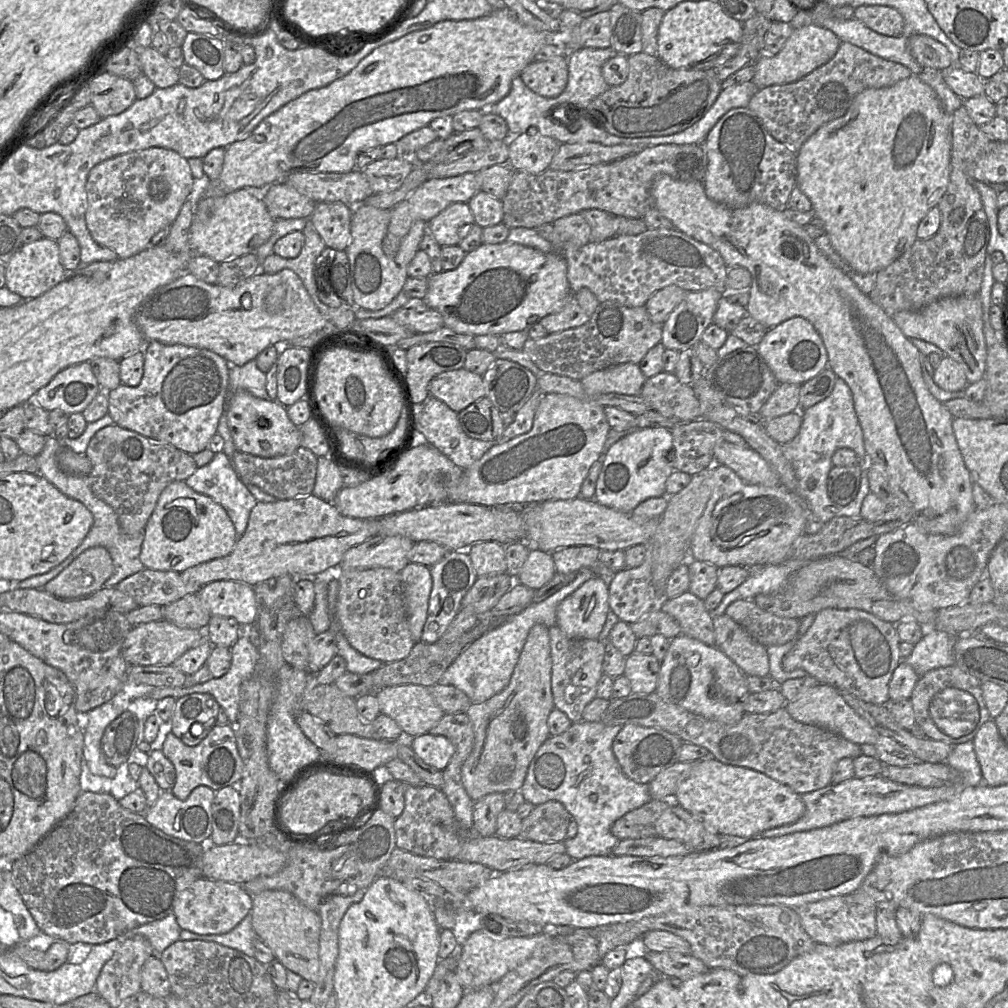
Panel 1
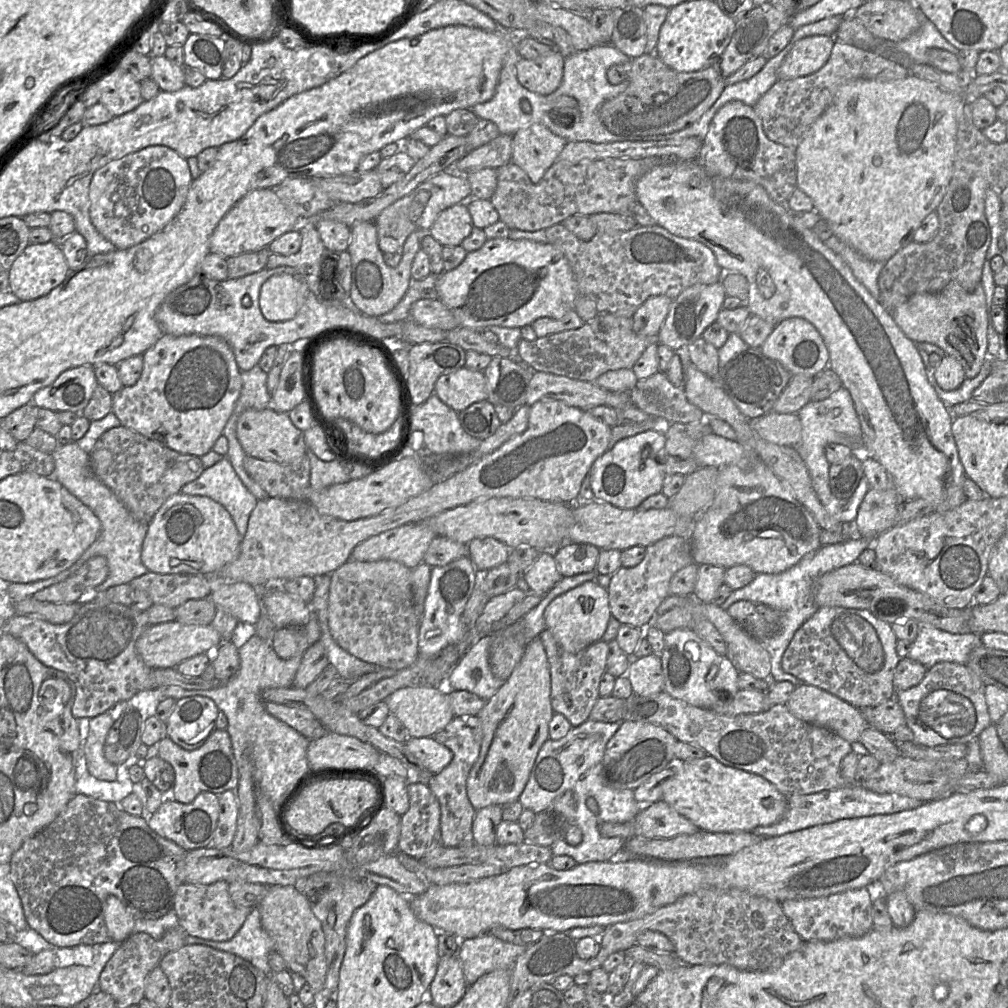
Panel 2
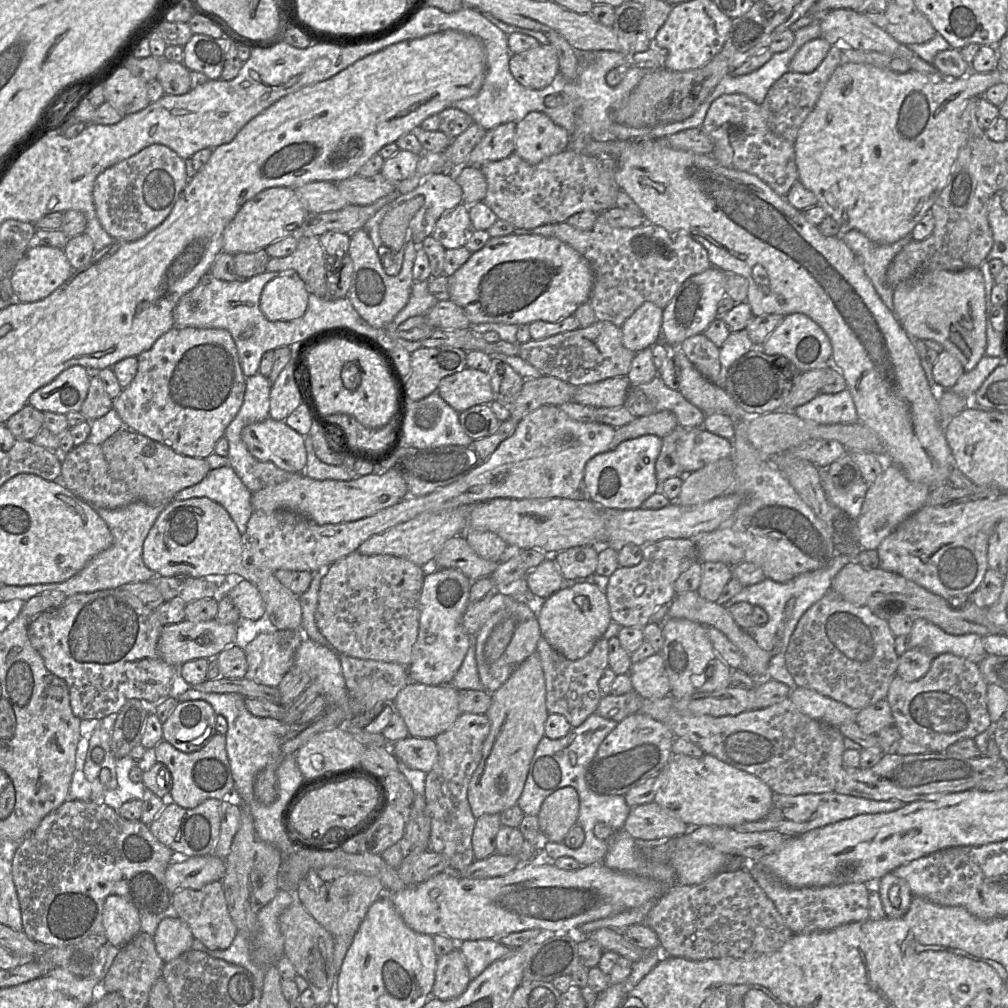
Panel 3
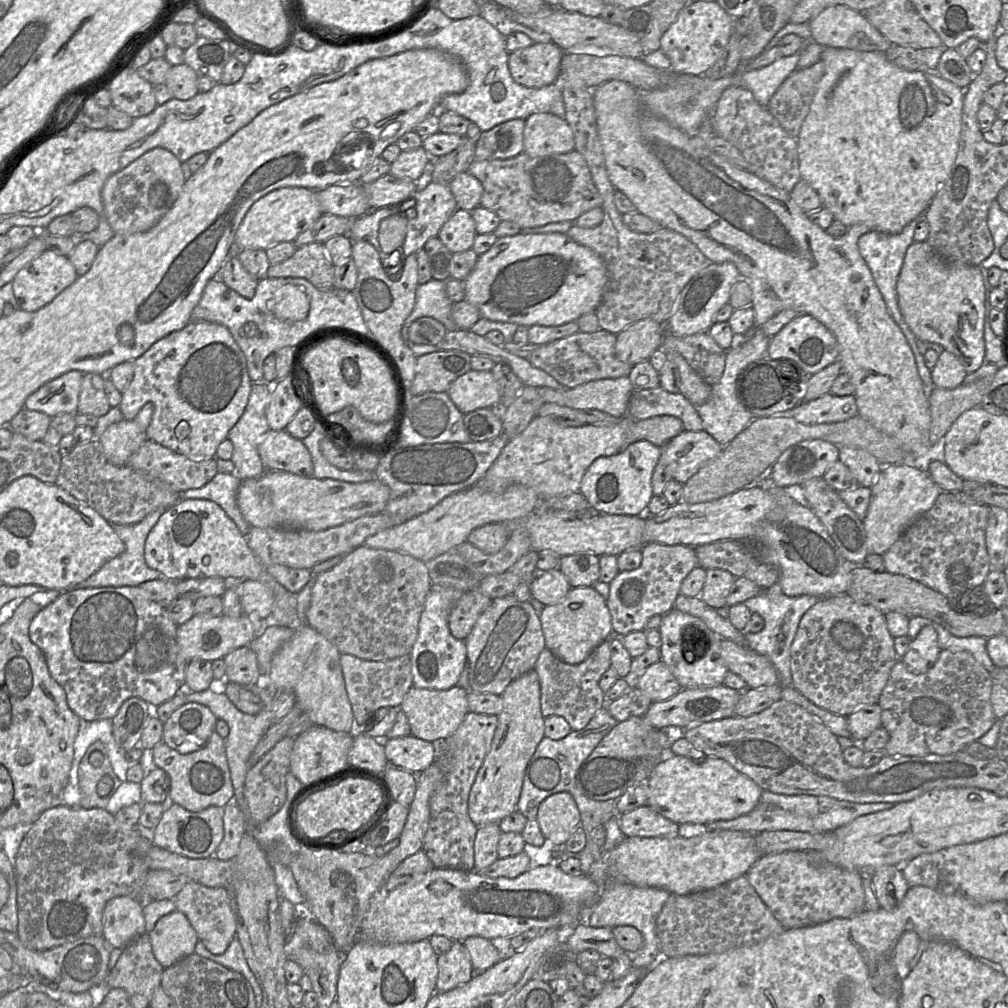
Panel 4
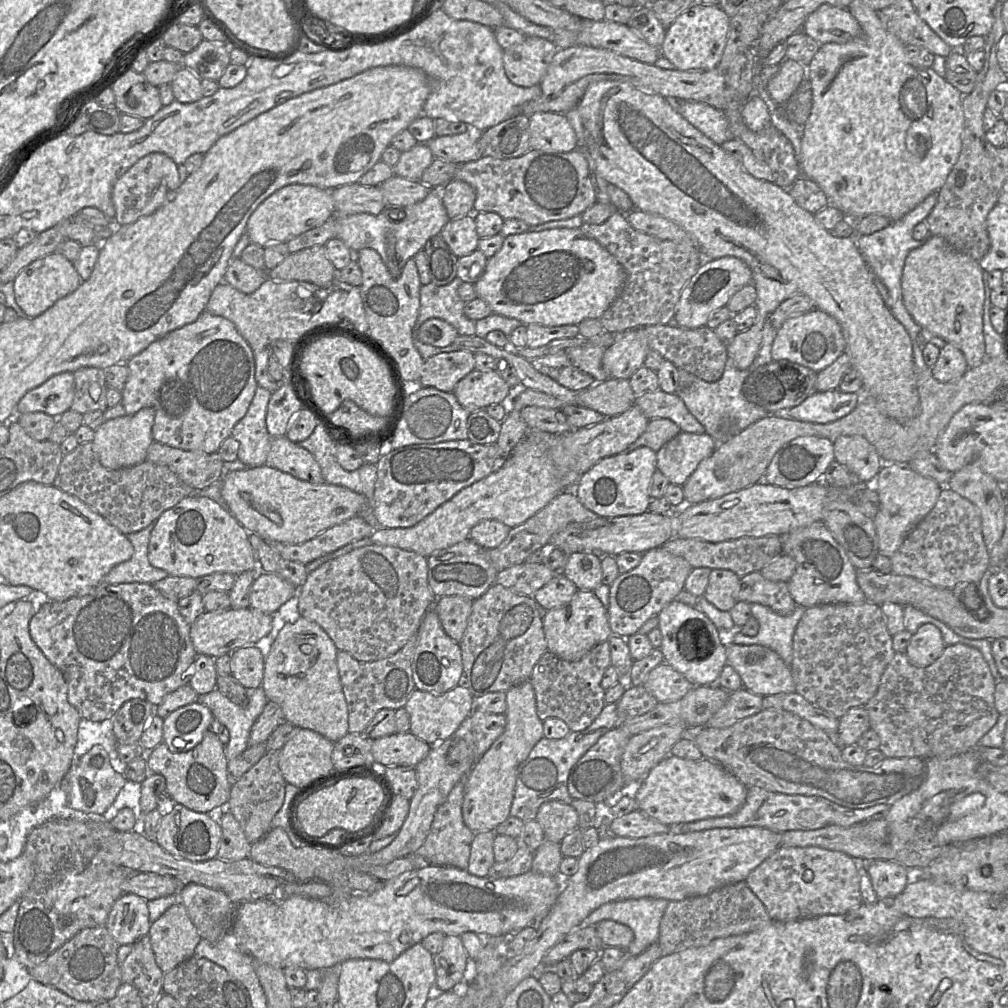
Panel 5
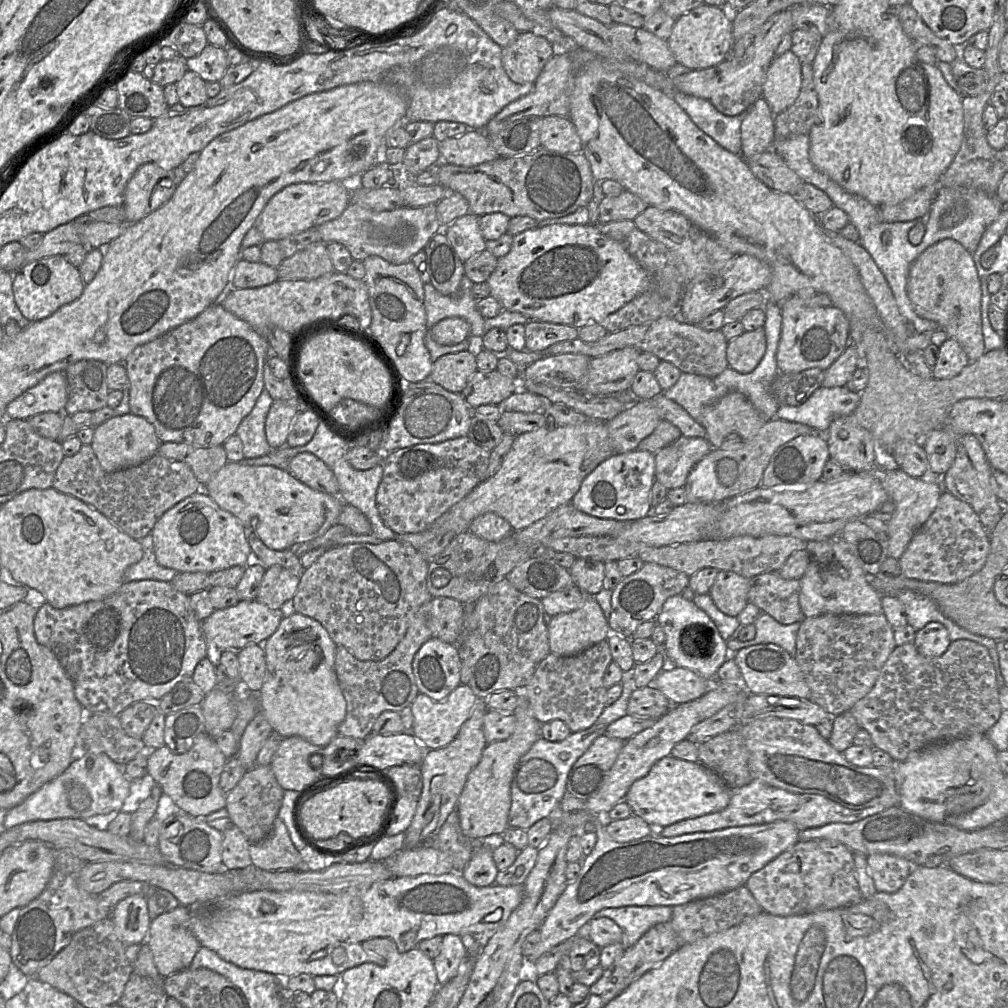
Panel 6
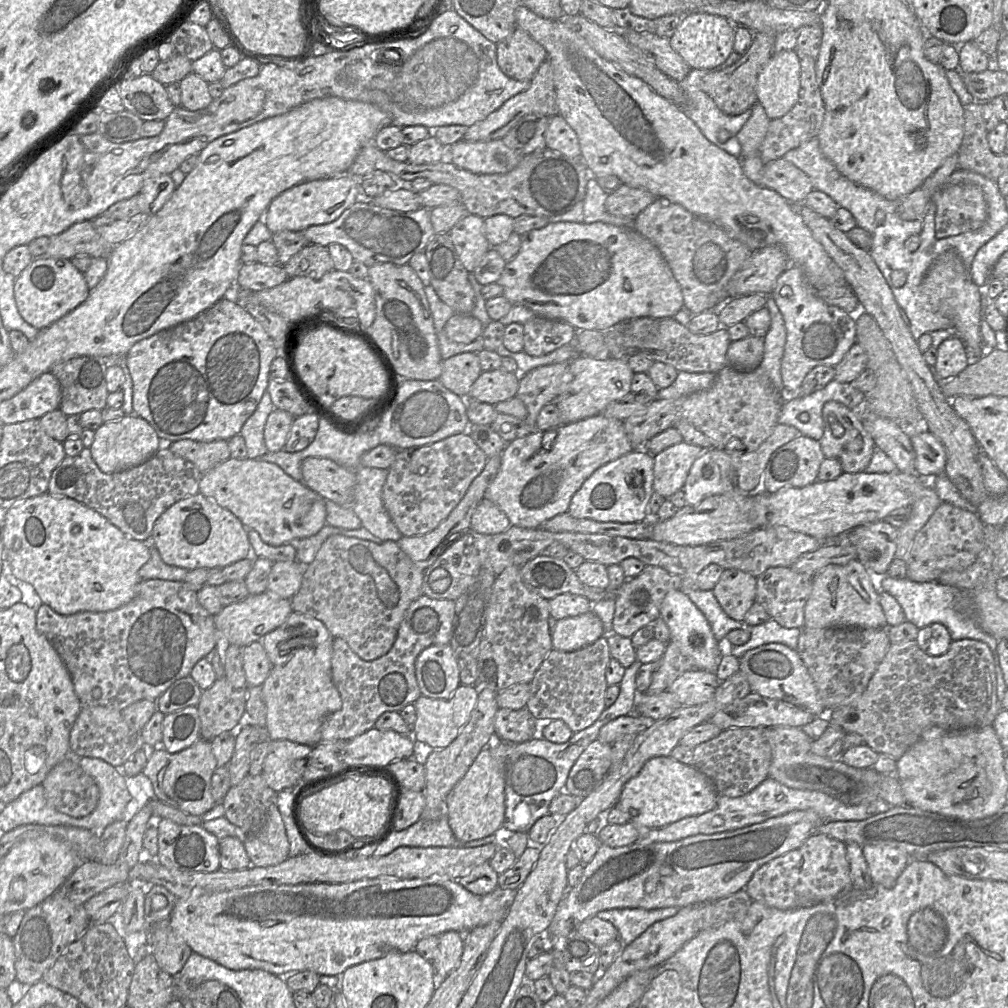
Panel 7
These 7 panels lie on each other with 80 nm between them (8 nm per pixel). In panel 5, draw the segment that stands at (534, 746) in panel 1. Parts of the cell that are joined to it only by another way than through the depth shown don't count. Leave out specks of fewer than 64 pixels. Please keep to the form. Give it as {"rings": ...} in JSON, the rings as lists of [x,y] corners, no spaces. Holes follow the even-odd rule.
{"rings":[[[529,680],[506,691],[507,709],[504,732],[477,759],[469,771],[462,802],[465,825],[474,833],[494,830],[510,816],[518,766],[543,738],[543,721],[537,715],[534,687]]]}

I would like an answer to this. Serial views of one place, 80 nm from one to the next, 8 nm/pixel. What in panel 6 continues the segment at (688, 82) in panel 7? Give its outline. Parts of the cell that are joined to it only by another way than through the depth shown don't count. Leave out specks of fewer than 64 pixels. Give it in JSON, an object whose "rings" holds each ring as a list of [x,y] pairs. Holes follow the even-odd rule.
{"rings":[[[677,90],[672,92],[672,98],[700,130],[724,149],[741,155],[741,123],[747,111],[727,116],[719,112],[708,100]]]}

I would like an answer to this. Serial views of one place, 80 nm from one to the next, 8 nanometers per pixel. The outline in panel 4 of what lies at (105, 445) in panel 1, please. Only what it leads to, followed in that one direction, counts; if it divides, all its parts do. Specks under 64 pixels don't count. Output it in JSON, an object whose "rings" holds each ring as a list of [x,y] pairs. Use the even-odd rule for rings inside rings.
{"rings":[[[149,439],[126,466],[163,480],[177,492],[199,489],[218,473],[216,458],[192,459]]]}

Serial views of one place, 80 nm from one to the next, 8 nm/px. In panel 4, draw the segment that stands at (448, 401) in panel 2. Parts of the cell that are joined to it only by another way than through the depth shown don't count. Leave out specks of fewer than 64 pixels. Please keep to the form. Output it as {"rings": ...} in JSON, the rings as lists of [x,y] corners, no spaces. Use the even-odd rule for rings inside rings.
{"rings":[[[469,370],[454,380],[446,393],[463,414],[502,401],[500,386],[491,371]]]}

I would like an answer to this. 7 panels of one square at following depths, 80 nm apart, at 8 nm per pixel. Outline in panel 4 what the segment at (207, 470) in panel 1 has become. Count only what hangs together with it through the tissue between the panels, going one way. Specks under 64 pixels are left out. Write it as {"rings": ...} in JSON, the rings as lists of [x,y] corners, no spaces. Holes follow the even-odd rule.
{"rings":[[[217,473],[199,489],[190,489],[180,495],[184,499],[206,499],[218,504],[235,523],[241,534],[247,536],[251,526],[246,522],[237,505],[237,492],[241,480],[235,473]]]}

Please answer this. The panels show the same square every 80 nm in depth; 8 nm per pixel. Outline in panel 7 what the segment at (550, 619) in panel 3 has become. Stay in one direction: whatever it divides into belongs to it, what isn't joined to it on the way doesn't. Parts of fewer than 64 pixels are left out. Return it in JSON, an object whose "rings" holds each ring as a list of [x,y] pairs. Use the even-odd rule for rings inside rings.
{"rings":[[[593,612],[557,620],[552,633],[553,649],[562,652],[579,650],[605,636],[601,619]]]}

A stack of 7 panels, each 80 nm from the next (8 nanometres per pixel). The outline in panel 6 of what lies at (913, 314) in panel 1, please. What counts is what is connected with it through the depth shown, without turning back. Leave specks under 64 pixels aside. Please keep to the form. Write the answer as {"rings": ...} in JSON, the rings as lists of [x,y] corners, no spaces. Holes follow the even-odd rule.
{"rings":[[[944,239],[927,248],[910,266],[907,293],[915,312],[935,322],[949,338],[957,340],[969,363],[985,352],[981,318],[981,278],[973,259],[959,242]]]}

